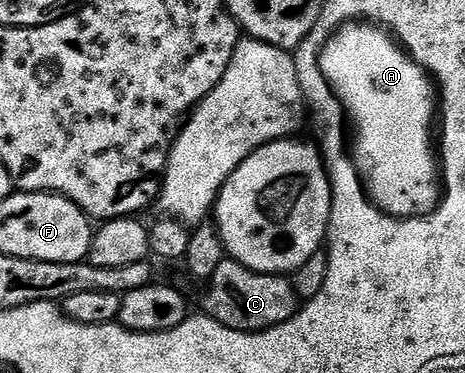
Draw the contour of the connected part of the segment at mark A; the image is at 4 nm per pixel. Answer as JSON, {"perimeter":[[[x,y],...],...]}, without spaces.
{"perimeter":[[[348,23],[340,27],[327,40],[319,66],[331,84],[331,90],[339,96],[350,128],[351,125],[355,128],[353,160],[371,200],[393,217],[418,217],[430,213],[441,200],[441,165],[433,140],[437,86],[431,74],[422,69],[386,29],[370,23]]]}

